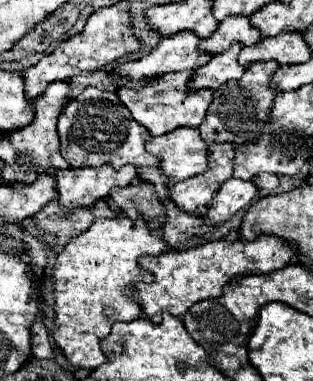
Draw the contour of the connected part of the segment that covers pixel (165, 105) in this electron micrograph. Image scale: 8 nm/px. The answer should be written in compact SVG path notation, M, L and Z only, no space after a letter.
M168 73L168 77L160 77L160 81L144 81L144 85L128 83L118 89L118 97L128 107L134 121L146 127L150 135L164 135L178 127L198 127L212 103L212 91L202 89L188 93L190 75L192 73Z

